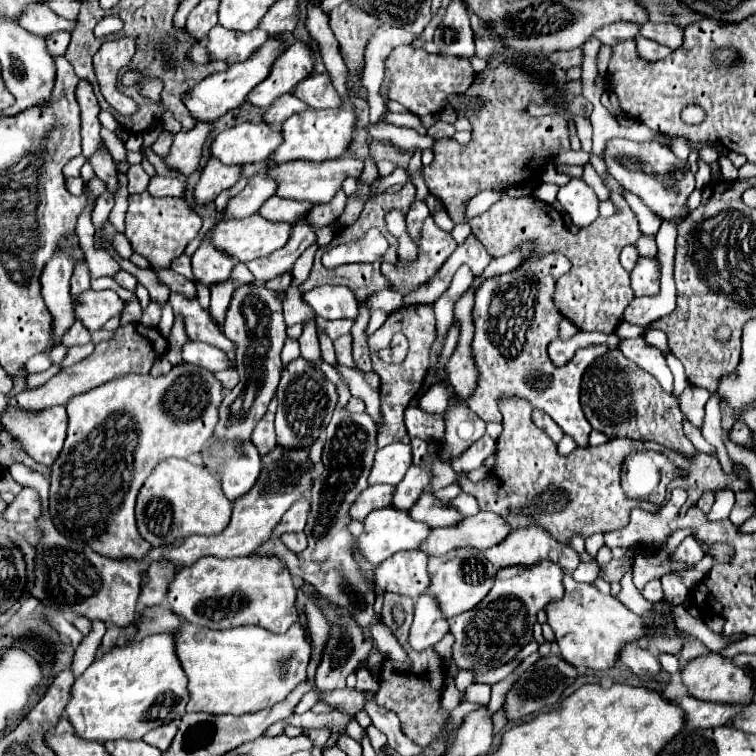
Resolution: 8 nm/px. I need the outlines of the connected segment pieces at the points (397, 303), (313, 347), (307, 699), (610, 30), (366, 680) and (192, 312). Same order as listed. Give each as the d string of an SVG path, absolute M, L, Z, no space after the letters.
M385 289L375 293L375 309L384 309L387 313L392 313L403 306L403 297L398 292Z
M306 321L304 323L304 331L302 331L298 343L300 343L300 351L302 351L302 357L304 359L308 359L308 361L324 361L322 355L320 355L314 321Z
M310 691L303 696L300 700L296 709L294 710L295 714L302 714L306 711L309 711L317 702L319 701L319 696L314 691Z
M616 21L616 23L608 23L604 25L602 29L596 31L596 37L604 43L604 45L610 45L614 47L616 43L620 41L626 41L626 39L634 39L640 31L640 25L638 23L626 23L626 21Z
M360 667L356 672L357 683L356 688L358 690L371 691L373 693L377 693L379 689L378 680L373 676L373 674L366 667Z
M170 293L170 305L174 309L174 313L180 313L184 317L184 325L186 325L186 335L188 339L196 339L196 341L204 341L208 345L214 345L222 351L236 351L234 341L230 341L220 325L212 319L210 311L202 309L198 301L190 301L184 295L176 295Z

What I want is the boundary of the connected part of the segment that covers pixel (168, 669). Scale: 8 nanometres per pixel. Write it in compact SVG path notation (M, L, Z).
M154 633L138 643L122 643L112 647L82 673L72 685L72 699L66 705L66 715L76 729L76 735L88 741L110 741L110 739L142 739L150 729L178 721L184 715L188 695L188 677L182 673L182 665L176 655L174 633Z

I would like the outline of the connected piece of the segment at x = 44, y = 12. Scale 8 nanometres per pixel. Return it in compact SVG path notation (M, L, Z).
M32 1L26 5L26 9L20 15L20 25L26 31L36 33L40 37L52 35L52 33L62 31L62 29L66 29L66 31L74 29L72 21L58 17L46 3L38 3L38 1Z

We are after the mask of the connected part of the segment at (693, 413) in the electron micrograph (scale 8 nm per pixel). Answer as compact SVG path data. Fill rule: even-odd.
M689 385L678 397L678 403L683 415L696 428L701 428L704 419L704 405L711 393L700 387Z

